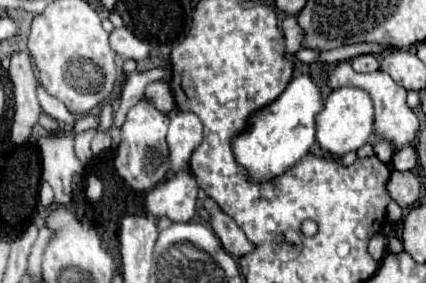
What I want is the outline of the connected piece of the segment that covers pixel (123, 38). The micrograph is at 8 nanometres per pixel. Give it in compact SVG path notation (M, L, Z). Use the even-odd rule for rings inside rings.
M113 28L113 32L109 34L109 42L113 52L123 60L143 60L149 54L149 44L137 40L127 28Z

